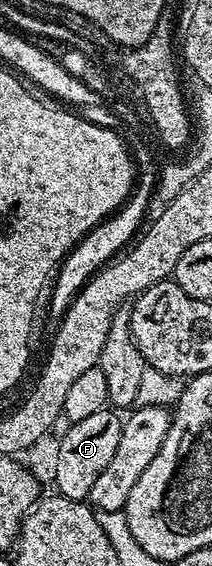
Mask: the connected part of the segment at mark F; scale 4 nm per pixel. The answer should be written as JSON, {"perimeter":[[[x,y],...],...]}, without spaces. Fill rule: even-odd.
{"perimeter":[[[106,408],[68,427],[69,431],[62,436],[61,443],[57,446],[57,471],[53,474],[57,481],[56,493],[76,502],[88,499],[99,472],[103,472],[107,464],[111,464],[111,456],[115,456],[115,448],[119,448],[122,419],[116,418],[112,413],[116,414],[112,409]]]}

